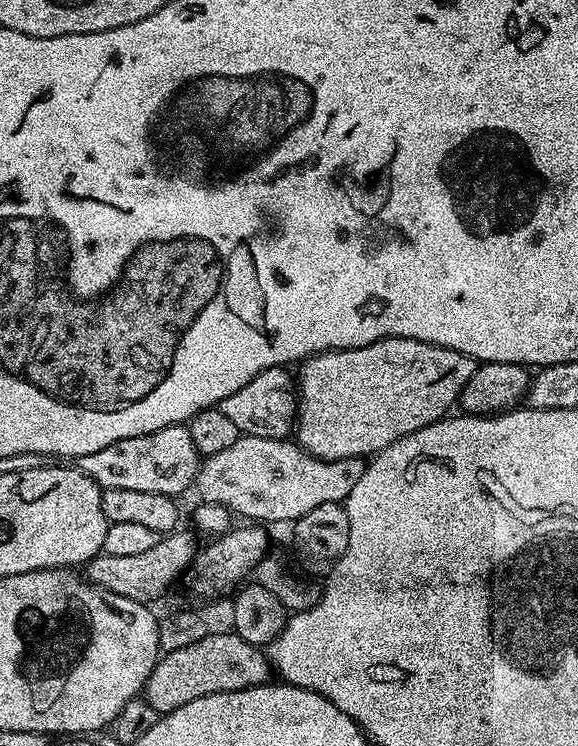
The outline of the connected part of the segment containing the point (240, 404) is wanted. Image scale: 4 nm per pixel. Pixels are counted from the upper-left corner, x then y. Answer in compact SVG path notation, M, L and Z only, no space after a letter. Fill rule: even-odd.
M287 367L262 370L242 390L234 390L219 404L222 414L238 426L240 433L258 438L283 440L293 431L298 407L298 388Z

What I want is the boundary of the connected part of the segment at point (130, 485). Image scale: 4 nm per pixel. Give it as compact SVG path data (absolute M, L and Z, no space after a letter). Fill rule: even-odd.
M171 424L162 430L154 430L154 434L138 434L138 438L122 438L122 442L114 442L110 446L102 446L102 450L94 450L94 454L75 457L75 467L82 474L90 477L102 490L146 490L154 494L166 494L180 498L184 491L191 489L196 483L196 471L200 469L202 457L194 446L194 438L190 438L190 430L184 424Z

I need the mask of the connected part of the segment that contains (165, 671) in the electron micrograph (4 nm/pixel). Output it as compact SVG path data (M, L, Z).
M213 631L202 638L202 642L193 642L190 646L182 646L182 650L161 655L142 693L157 714L178 710L186 706L186 702L194 702L194 698L206 698L206 694L246 690L269 683L270 661L265 649L246 642L235 631L227 631Z

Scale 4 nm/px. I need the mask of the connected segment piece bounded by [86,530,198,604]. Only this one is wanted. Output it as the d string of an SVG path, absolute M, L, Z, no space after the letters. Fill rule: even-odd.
M177 530L167 533L151 550L146 550L143 554L119 558L103 554L95 556L86 565L86 578L92 584L99 584L114 594L122 594L122 598L134 598L134 602L148 604L158 599L179 576L181 579L187 573L197 551L195 538L188 532Z

